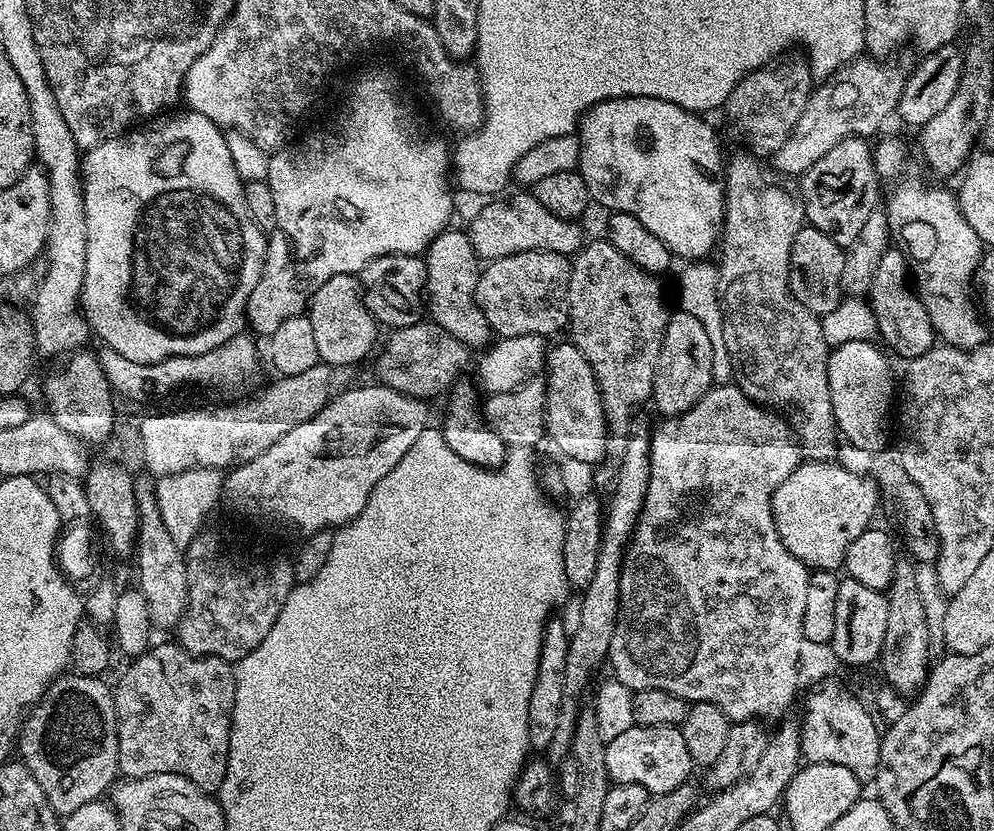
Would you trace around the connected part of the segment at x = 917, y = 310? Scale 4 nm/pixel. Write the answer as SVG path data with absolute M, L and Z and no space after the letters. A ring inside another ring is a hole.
M890 246L886 254L882 254L882 262L878 262L878 271L874 274L870 293L872 313L876 319L879 337L883 337L898 355L904 356L905 361L926 354L938 340L934 326L930 322L930 314L926 314L926 306L922 306L909 276L910 261L907 255L899 247Z

